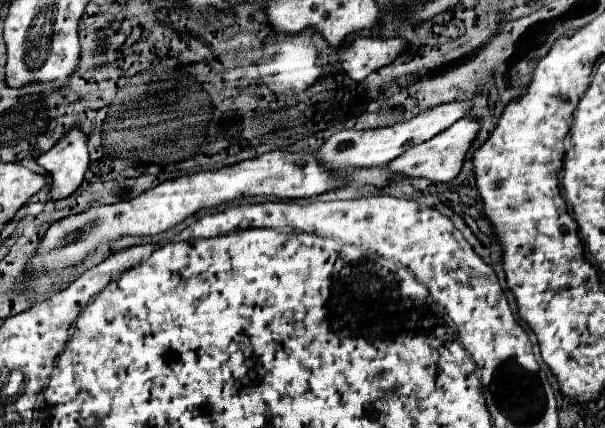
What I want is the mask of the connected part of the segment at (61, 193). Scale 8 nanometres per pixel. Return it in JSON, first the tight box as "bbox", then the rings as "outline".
{"bbox":[37,128,89,200],"outline":[[[79,128],[69,130],[69,134],[57,142],[57,146],[37,156],[37,164],[51,174],[51,200],[71,196],[81,186],[83,174],[89,166],[87,136]]]}

